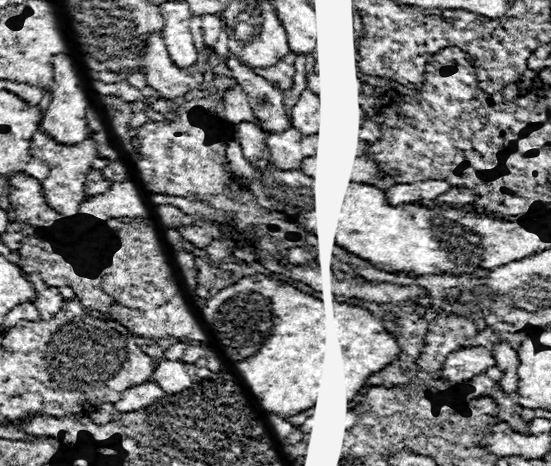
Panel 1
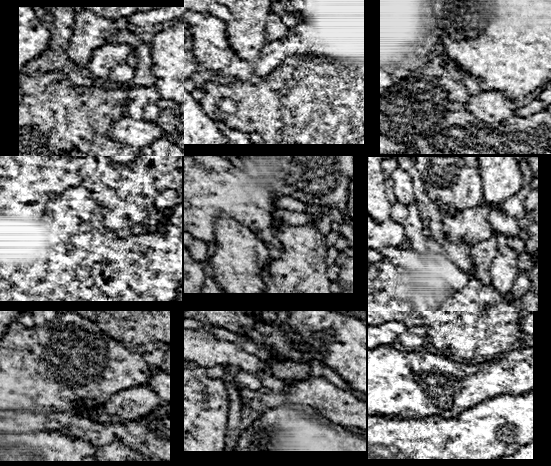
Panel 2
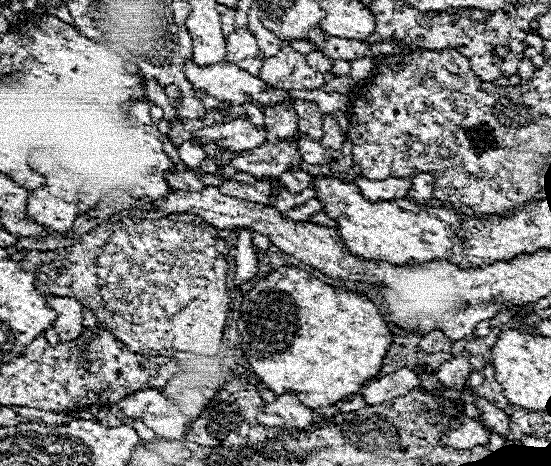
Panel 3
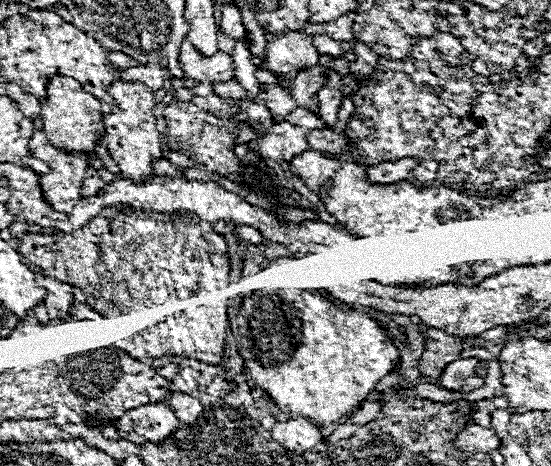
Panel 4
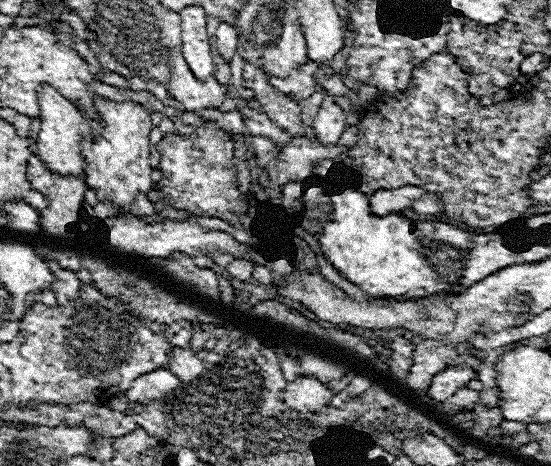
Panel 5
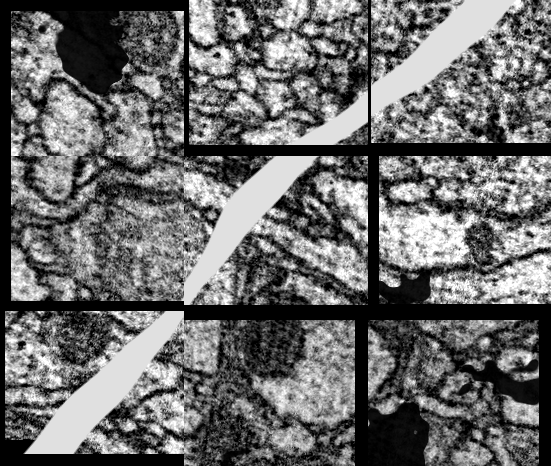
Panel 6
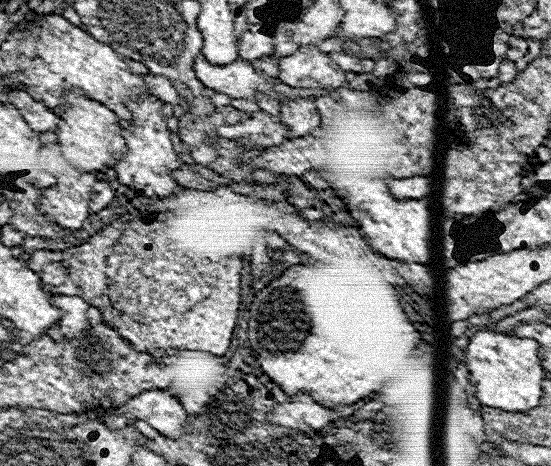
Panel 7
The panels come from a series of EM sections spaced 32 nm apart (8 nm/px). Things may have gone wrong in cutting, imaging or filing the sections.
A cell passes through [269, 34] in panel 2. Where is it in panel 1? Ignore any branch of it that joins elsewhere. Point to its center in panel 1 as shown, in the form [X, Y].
[98, 185]

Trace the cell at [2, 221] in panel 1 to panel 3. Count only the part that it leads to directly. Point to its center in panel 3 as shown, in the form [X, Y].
[6, 239]

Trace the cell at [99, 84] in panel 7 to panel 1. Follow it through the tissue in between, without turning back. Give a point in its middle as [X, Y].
[19, 40]

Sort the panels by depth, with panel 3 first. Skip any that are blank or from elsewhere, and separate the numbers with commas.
3, 7, 6, 4, 2, 5, 1

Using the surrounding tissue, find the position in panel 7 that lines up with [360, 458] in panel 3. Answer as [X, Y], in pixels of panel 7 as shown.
[383, 456]

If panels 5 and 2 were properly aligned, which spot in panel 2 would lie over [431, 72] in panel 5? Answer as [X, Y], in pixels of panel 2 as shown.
[67, 206]

